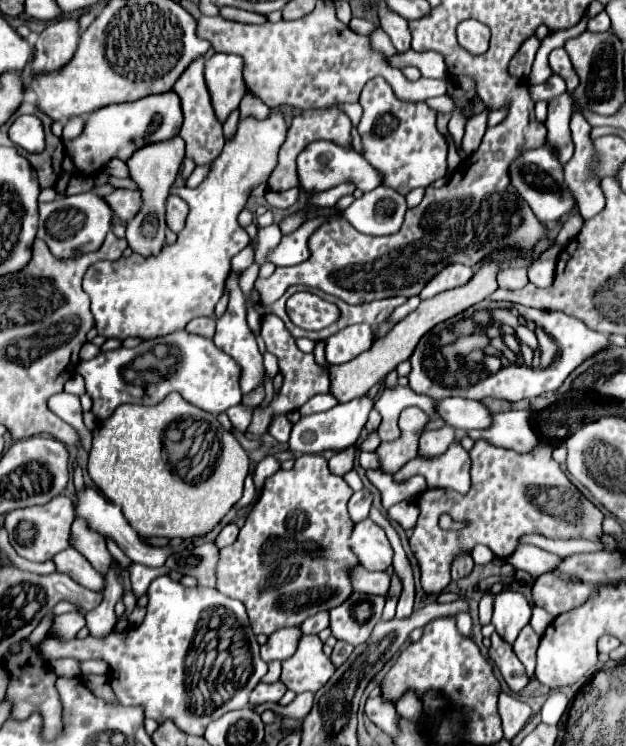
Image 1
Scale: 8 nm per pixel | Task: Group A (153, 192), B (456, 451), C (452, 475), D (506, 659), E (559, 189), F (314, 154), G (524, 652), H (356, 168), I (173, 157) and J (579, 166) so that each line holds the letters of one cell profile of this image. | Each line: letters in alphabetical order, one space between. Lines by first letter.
A I
B C
D
E
F H
G
J

